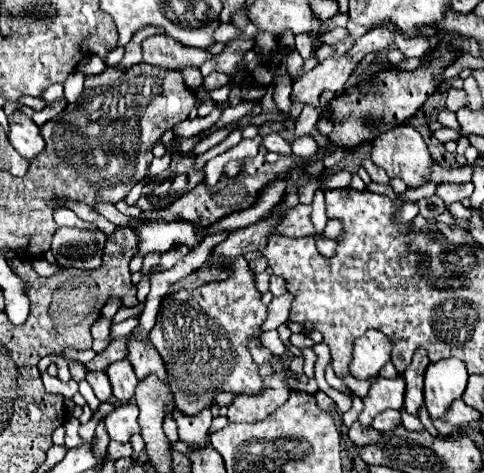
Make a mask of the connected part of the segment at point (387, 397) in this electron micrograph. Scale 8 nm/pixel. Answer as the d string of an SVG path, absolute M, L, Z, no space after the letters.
M398 375L394 379L376 377L376 381L370 385L368 395L362 399L364 409L360 413L360 423L370 425L370 421L382 413L384 409L400 409L404 405L404 377Z

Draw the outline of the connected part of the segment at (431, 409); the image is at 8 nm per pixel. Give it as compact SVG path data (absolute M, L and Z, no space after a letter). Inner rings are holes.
M440 359L424 373L424 405L430 417L442 417L454 399L460 399L468 381L468 371L460 359Z

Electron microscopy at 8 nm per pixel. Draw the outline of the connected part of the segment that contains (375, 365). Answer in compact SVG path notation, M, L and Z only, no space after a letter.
M366 331L354 343L352 361L350 361L350 375L356 379L370 379L376 377L380 367L390 361L392 343L382 331Z

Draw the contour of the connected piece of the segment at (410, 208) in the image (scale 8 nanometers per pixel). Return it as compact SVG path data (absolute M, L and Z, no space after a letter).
M402 203L402 207L396 211L394 221L396 221L396 223L408 223L408 221L412 221L416 215L418 215L418 205Z

